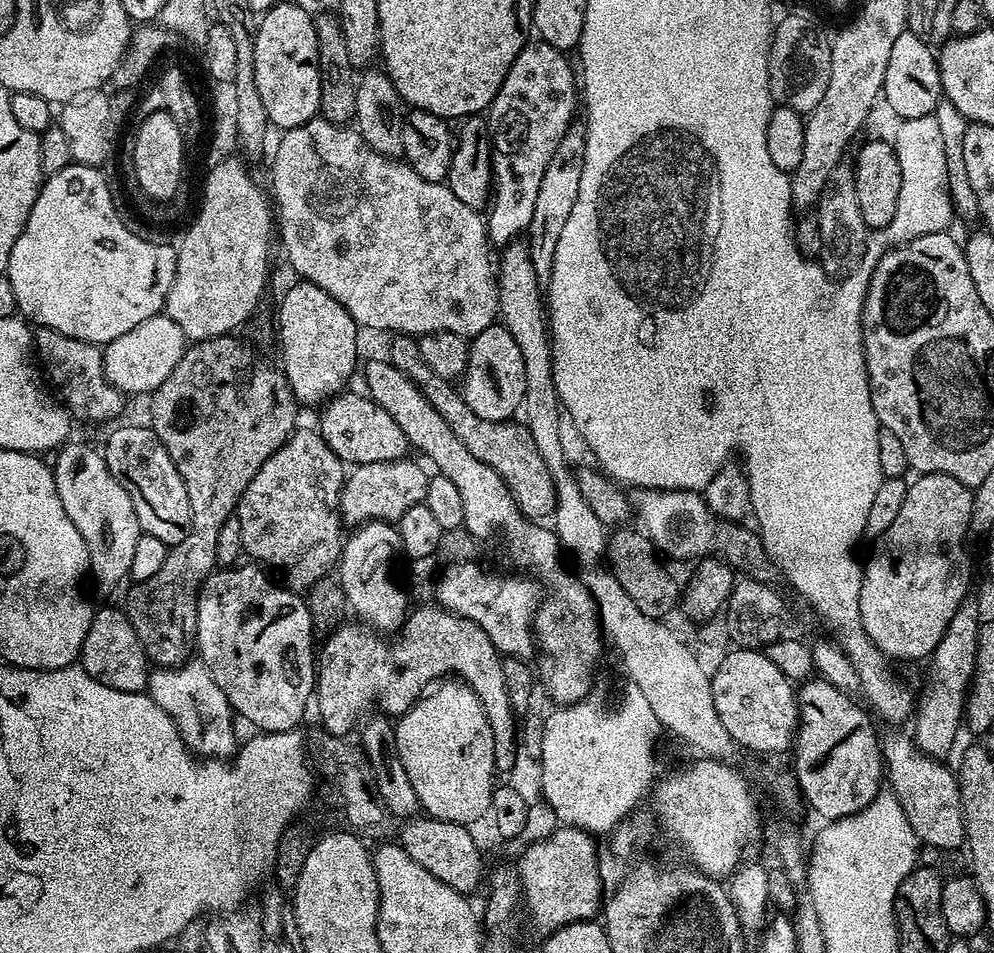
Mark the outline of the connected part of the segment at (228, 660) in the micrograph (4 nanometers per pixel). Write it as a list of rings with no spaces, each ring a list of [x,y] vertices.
[[[252,562],[224,566],[213,571],[196,598],[194,648],[198,658],[208,667],[219,695],[227,700],[233,713],[239,719],[241,716],[249,720],[256,727],[253,729],[260,732],[291,732],[301,727],[300,719],[304,711],[310,708],[316,687],[318,664],[314,652],[312,656],[312,636],[312,615],[305,597],[277,582],[263,567]]]

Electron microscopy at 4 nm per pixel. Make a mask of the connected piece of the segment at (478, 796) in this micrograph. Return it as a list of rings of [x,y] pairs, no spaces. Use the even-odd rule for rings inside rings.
[[[452,678],[433,687],[412,705],[409,712],[395,721],[394,727],[396,753],[402,758],[410,786],[414,786],[414,794],[418,794],[420,807],[427,815],[465,826],[472,826],[475,820],[480,820],[483,816],[485,819],[489,815],[492,793],[488,776],[497,775],[498,772],[494,758],[494,734],[490,730],[482,702],[470,685]]]

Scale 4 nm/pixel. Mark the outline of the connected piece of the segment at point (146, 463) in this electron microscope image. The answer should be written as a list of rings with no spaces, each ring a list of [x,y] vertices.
[[[124,424],[116,428],[108,436],[108,441],[102,444],[104,461],[110,466],[110,474],[118,478],[118,483],[126,494],[130,494],[130,502],[134,502],[134,514],[138,514],[141,533],[162,538],[169,546],[182,542],[190,530],[190,498],[186,498],[186,486],[182,482],[182,474],[178,474],[176,461],[166,454],[166,446],[152,433],[151,427],[140,424]]]

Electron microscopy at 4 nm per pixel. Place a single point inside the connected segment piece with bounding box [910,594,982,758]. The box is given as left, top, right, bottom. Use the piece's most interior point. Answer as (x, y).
(941, 707)

